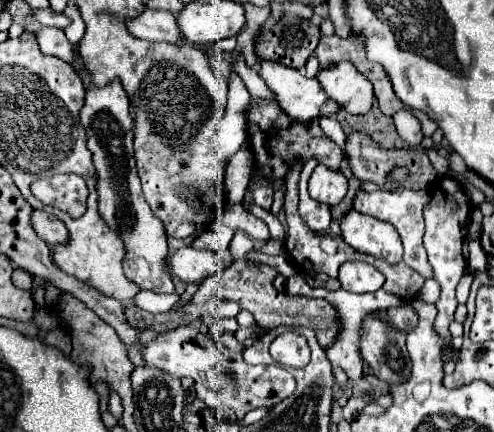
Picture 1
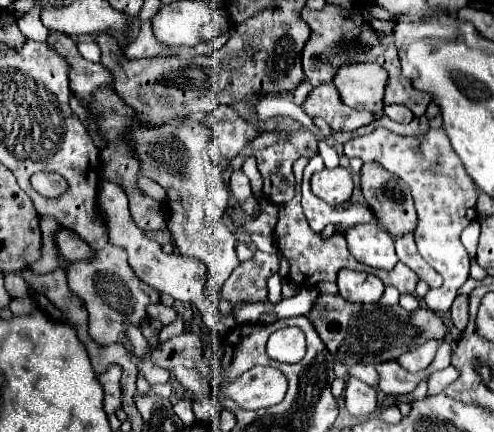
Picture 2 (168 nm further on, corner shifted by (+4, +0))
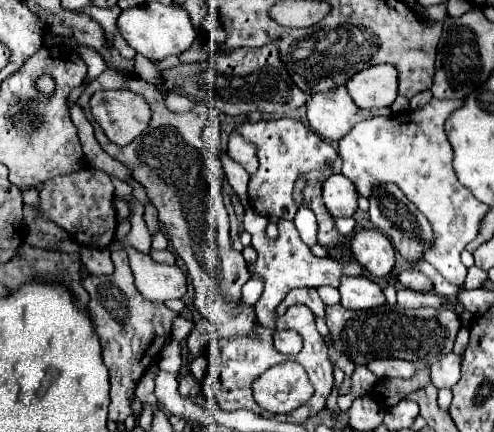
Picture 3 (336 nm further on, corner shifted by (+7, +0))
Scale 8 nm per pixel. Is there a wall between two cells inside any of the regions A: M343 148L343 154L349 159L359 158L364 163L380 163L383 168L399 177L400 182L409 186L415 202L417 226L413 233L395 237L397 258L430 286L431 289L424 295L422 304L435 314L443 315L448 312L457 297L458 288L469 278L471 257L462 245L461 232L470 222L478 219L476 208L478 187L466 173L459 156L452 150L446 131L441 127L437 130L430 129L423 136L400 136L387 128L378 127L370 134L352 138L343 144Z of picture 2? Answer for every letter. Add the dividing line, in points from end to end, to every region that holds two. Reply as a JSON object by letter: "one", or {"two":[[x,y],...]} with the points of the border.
{"A":{"two":[[413,233],[417,251],[442,278],[440,285],[431,289]]}}

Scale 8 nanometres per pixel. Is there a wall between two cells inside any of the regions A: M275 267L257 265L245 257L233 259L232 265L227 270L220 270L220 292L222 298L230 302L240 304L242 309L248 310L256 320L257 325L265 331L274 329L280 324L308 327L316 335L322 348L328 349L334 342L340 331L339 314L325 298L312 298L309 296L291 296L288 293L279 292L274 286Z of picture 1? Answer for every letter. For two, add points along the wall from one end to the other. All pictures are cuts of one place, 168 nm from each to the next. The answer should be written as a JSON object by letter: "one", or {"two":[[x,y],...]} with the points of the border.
{"A":"one"}

